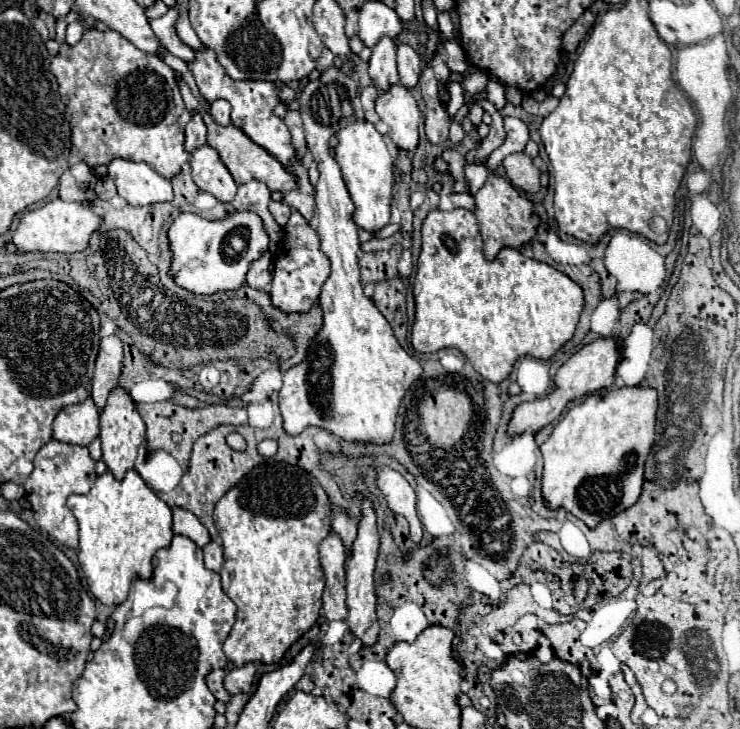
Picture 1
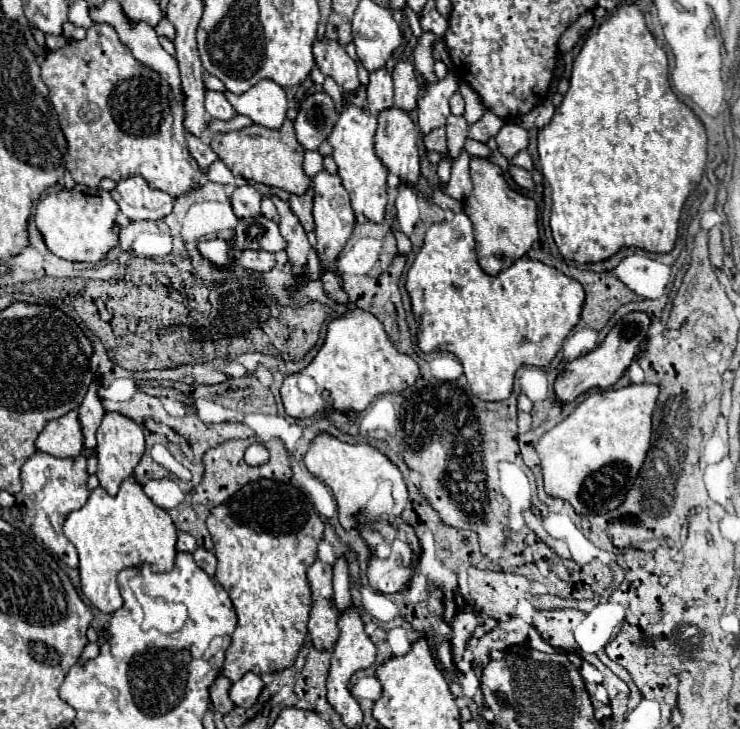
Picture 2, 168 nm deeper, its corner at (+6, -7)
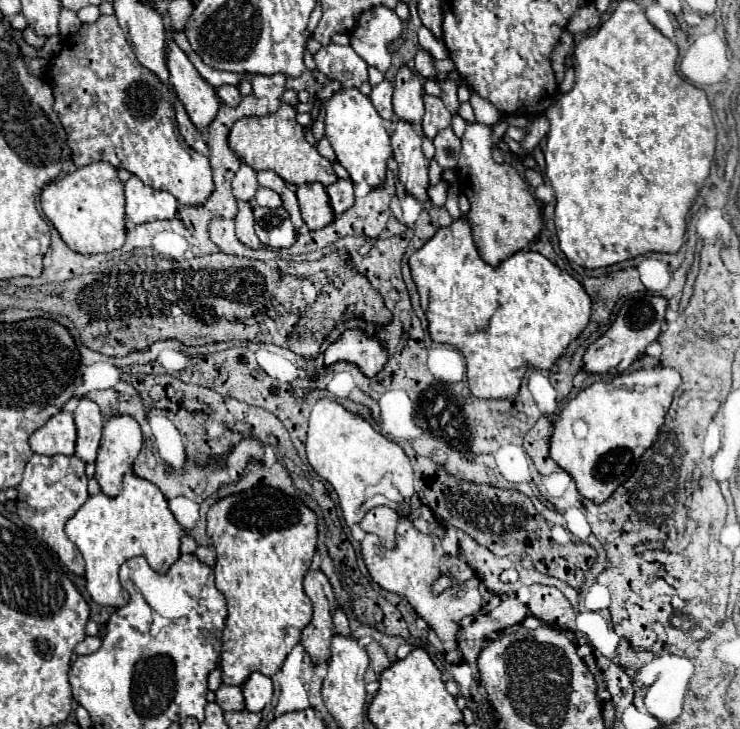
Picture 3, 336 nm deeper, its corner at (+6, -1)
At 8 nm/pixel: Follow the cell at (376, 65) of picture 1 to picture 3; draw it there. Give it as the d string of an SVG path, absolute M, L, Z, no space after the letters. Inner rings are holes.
M383 79L381 83L373 85L371 89L371 103L375 105L377 113L383 119L393 119L393 105L391 105L391 95L393 95L393 83L389 79Z

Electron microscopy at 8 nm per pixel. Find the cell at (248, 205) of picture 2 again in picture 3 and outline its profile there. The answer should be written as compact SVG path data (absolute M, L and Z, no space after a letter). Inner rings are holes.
M241 163L239 171L233 177L233 195L235 195L235 199L253 201L257 189L259 189L257 173L251 167L247 167L245 163Z

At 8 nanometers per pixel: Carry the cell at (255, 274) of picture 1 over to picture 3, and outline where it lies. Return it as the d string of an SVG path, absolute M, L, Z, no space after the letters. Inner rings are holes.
M245 203L239 209L239 213L235 217L235 231L237 231L237 239L243 245L247 245L249 249L255 249L255 251L261 249L261 243L259 243L259 239L255 235L255 229L253 229L253 211L251 211L249 203Z

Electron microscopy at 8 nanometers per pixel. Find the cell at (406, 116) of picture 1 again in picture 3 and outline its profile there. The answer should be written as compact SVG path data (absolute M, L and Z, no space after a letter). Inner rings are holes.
M395 121L391 133L393 157L399 163L399 181L419 201L427 201L427 159L421 151L421 135L415 133L409 121Z

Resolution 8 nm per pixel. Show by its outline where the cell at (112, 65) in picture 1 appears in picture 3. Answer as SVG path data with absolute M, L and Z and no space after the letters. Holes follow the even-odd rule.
M101 15L95 23L81 25L53 59L49 67L49 83L55 95L55 109L67 131L75 167L105 161L115 169L127 169L153 189L169 191L181 205L205 203L205 197L213 191L209 159L183 141L175 121L176 94L155 73L139 65L115 15Z

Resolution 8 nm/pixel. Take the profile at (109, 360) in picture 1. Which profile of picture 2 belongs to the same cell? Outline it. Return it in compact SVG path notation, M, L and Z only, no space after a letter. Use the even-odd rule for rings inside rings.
M93 383L77 411L79 415L79 423L81 423L81 431L83 431L83 443L85 443L85 451L83 455L89 457L89 455L95 455L95 431L105 415L105 409L103 409L103 403L97 395L97 383Z

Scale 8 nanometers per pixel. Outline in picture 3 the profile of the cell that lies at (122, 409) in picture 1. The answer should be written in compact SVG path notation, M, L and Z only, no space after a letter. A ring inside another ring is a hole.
M115 415L109 417L103 425L103 437L101 437L101 445L99 445L99 453L97 453L97 471L95 471L95 479L101 485L101 491L109 497L115 497L121 489L121 479L127 471L131 471L133 461L137 459L139 451L143 445L143 435L141 435L141 427L139 423L129 417L129 415Z

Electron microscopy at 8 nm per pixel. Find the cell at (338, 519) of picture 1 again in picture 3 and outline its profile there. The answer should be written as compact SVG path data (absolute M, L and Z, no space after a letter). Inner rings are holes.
M339 607L339 609L335 611L335 615L333 615L333 625L335 625L335 631L337 631L337 633L351 633L347 615L345 615L345 611L343 611L341 607Z

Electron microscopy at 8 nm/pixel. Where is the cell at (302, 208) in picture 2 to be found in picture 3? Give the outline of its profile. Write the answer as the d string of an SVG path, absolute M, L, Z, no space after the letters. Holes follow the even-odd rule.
M307 183L297 187L297 199L301 207L303 221L309 229L323 229L333 221L333 211L329 209L329 197L325 197L325 187L321 183Z

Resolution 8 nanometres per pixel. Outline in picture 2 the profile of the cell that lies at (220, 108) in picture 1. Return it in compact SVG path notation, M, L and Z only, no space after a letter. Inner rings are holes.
M207 91L205 109L213 119L221 119L221 121L229 121L229 119L233 119L237 115L237 111L227 101L227 97L223 93L219 93L219 91Z

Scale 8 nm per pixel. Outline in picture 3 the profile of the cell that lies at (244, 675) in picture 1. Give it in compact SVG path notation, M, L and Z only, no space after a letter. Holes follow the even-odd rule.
M251 673L249 679L241 685L245 707L249 711L261 711L273 699L273 681L263 673Z

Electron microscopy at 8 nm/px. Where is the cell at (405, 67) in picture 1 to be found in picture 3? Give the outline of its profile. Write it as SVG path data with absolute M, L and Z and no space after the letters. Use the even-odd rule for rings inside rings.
M403 65L395 77L393 109L399 119L405 119L413 125L421 123L423 119L423 81L407 65Z

